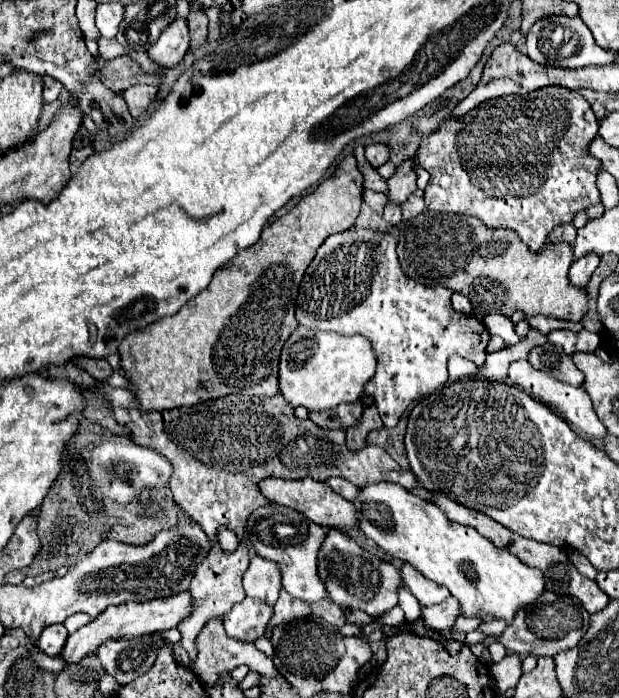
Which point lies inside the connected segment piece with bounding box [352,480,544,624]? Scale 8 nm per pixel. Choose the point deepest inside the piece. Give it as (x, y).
(489, 582)

